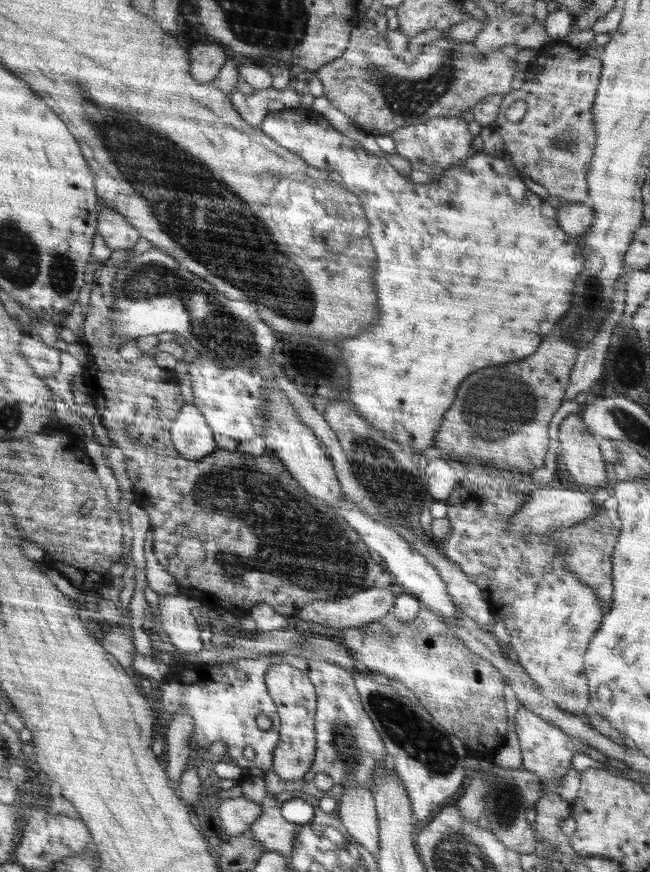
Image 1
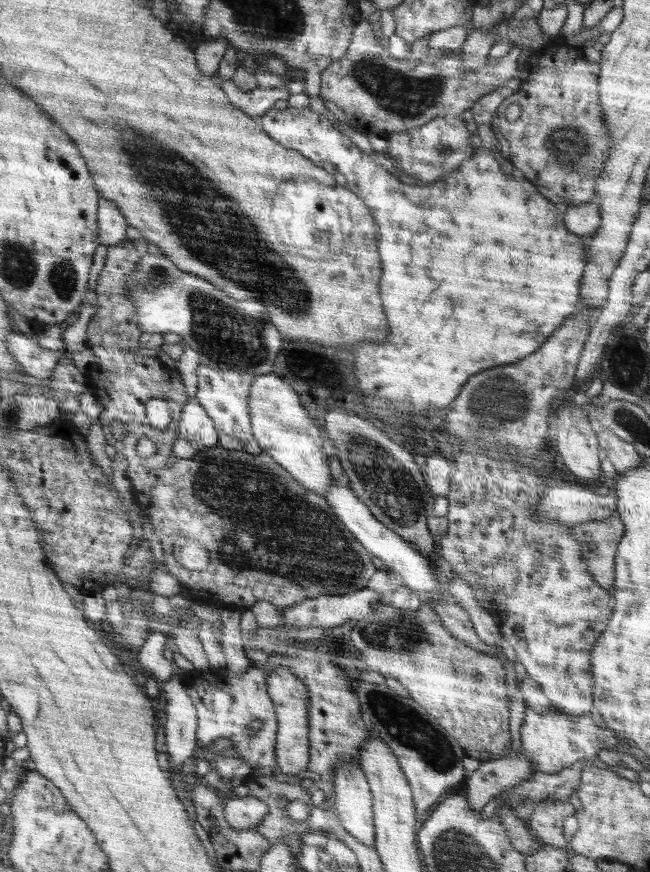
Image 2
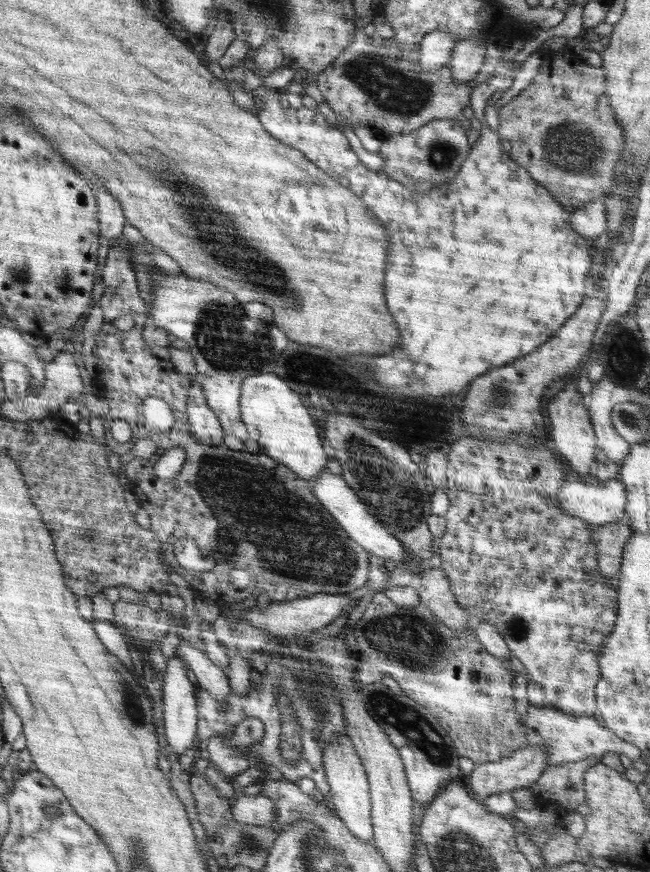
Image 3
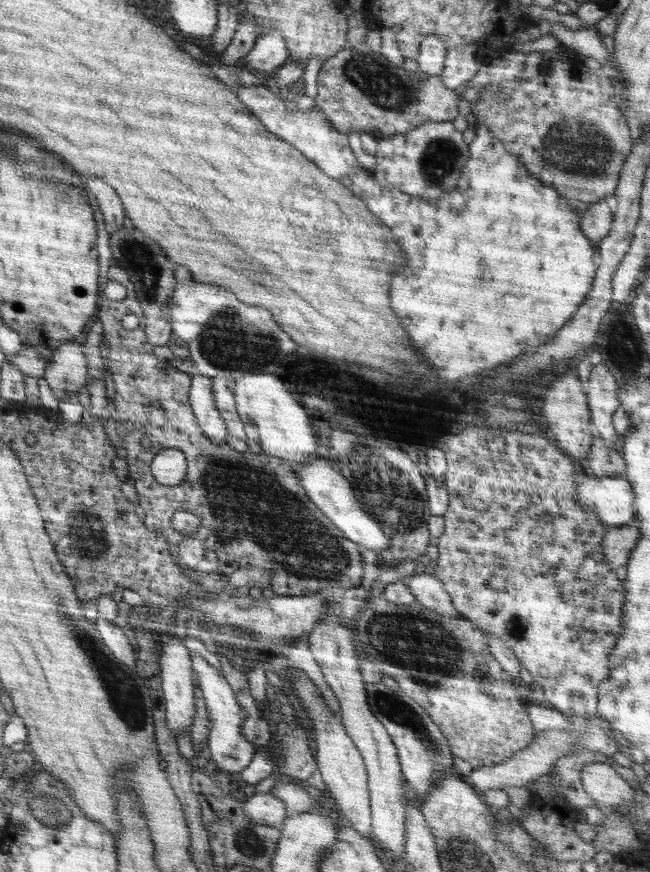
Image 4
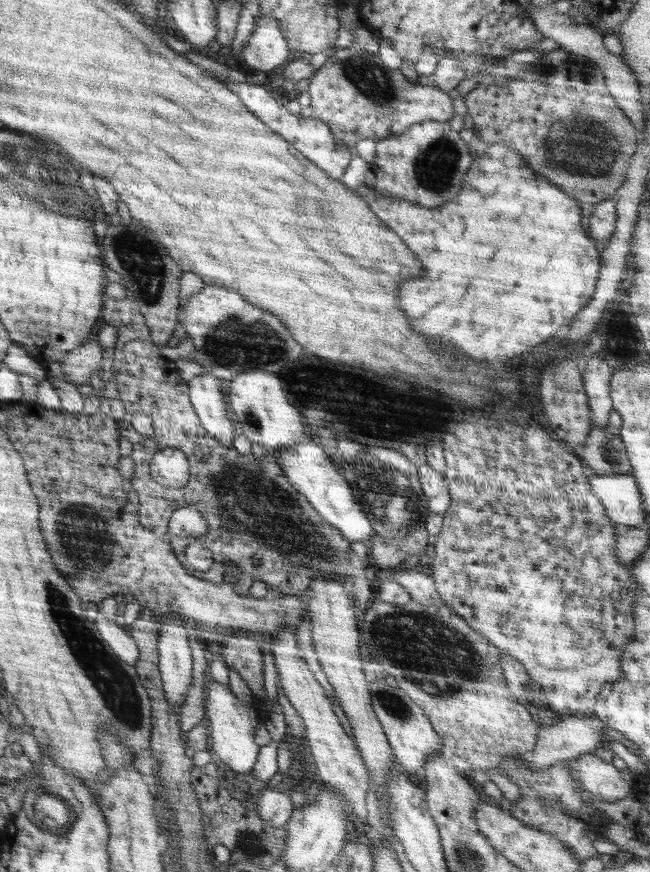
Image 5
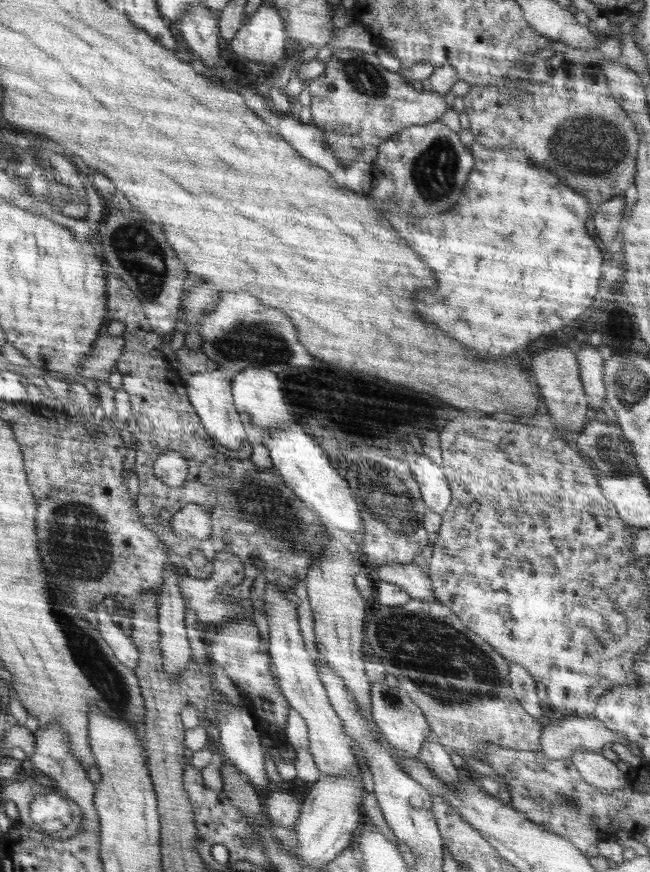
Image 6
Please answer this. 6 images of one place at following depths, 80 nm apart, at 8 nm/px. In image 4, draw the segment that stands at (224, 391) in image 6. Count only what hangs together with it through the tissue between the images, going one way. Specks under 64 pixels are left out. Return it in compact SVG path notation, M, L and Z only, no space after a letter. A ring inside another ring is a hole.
M196 375L192 379L193 387L188 393L189 403L192 405L199 427L203 430L204 436L209 437L214 443L226 445L229 429L221 412L217 409L211 377Z

